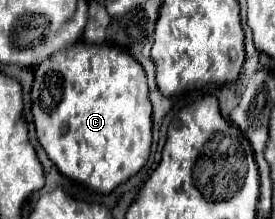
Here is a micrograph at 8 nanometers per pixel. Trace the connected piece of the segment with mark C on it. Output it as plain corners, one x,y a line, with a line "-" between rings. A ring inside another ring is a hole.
83,41
59,51
57,57
37,65
31,101
37,139
61,175
85,183
99,193
111,193
147,163
153,127
147,77
127,51
115,45
85,45

